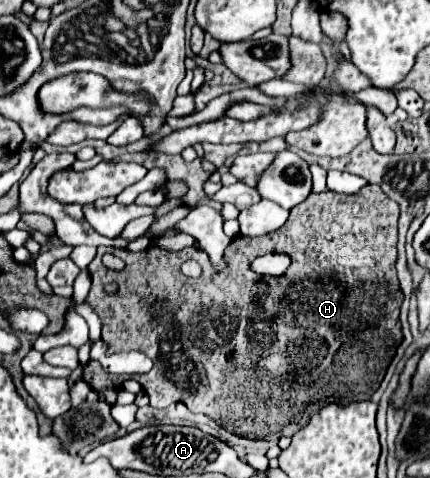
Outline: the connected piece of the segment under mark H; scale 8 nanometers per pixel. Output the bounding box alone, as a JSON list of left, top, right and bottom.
[88,184,404,440]

